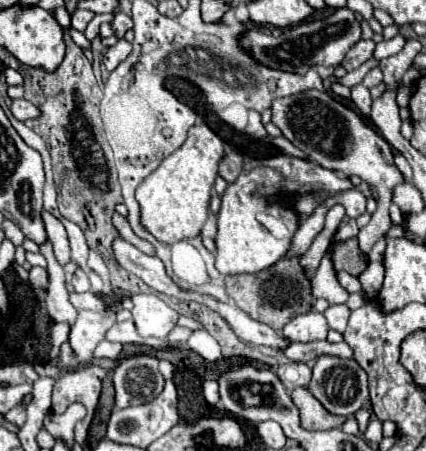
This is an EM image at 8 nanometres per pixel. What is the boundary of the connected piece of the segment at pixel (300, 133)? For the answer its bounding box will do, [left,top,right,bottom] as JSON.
[271,89,405,253]

